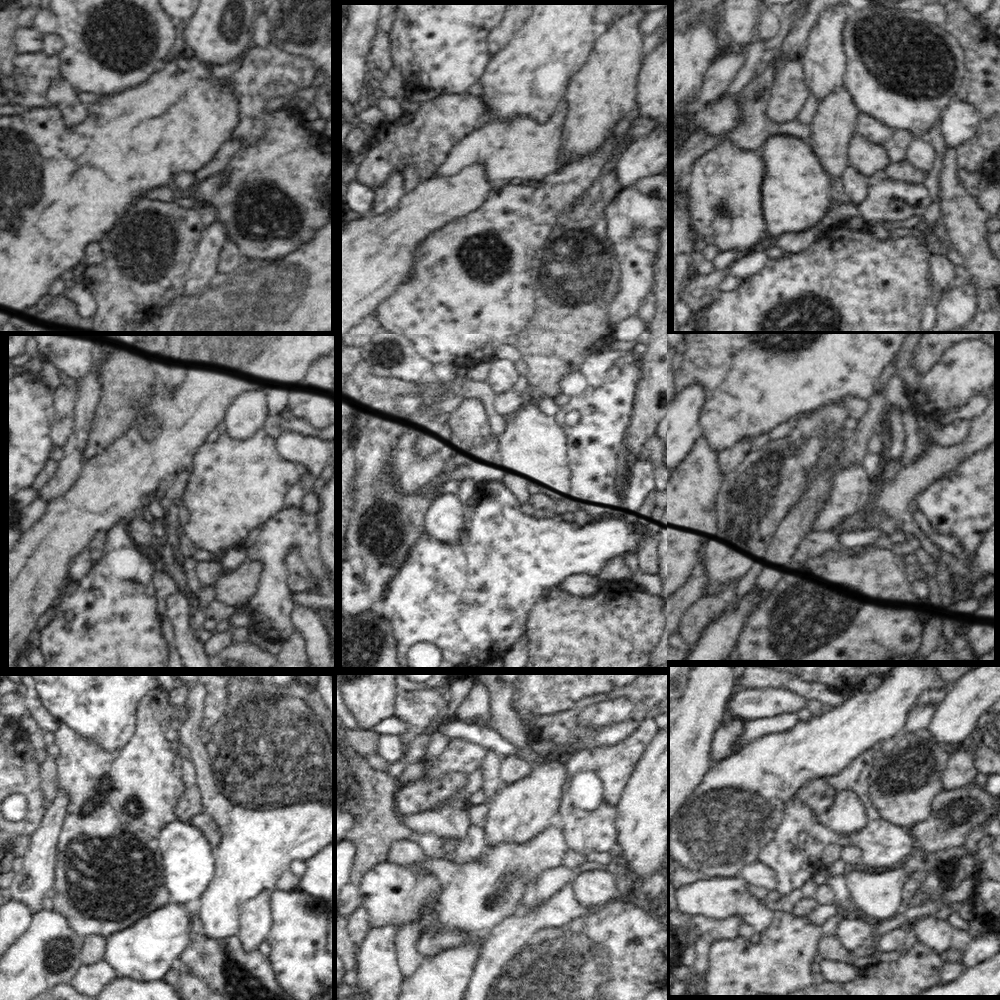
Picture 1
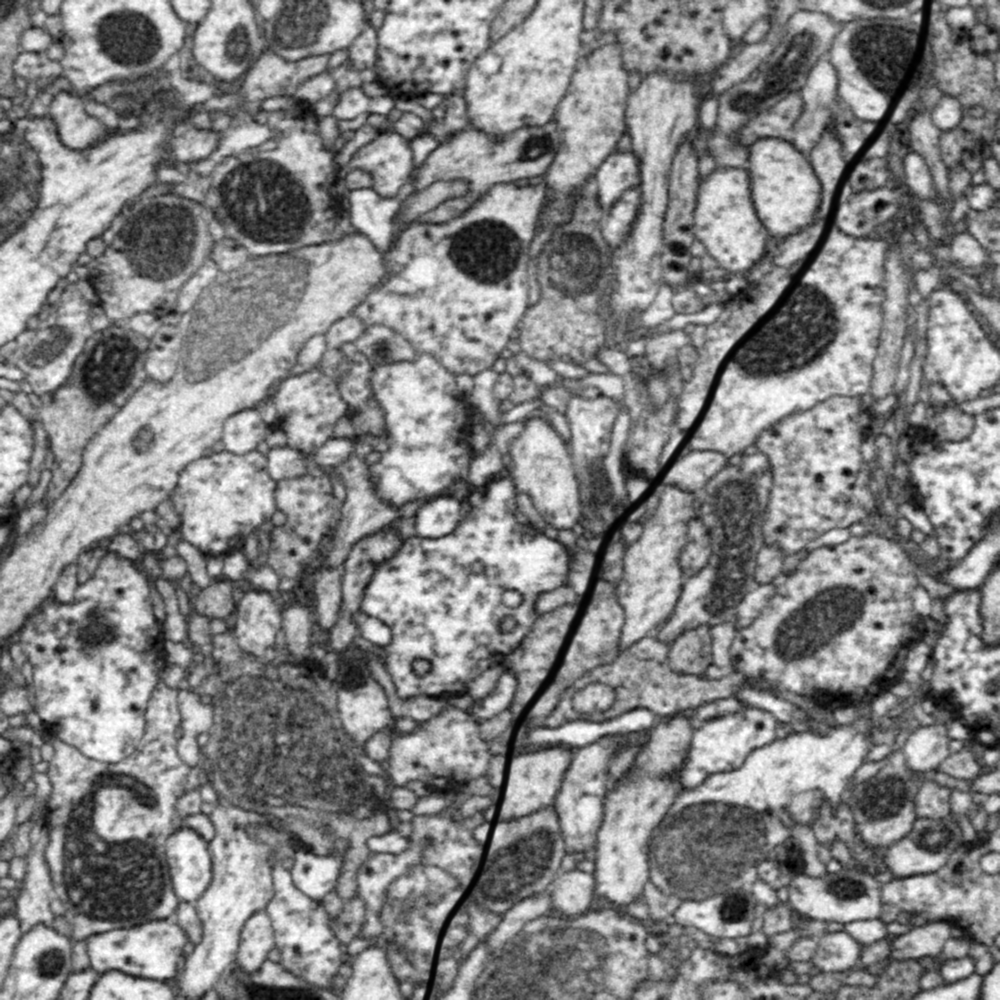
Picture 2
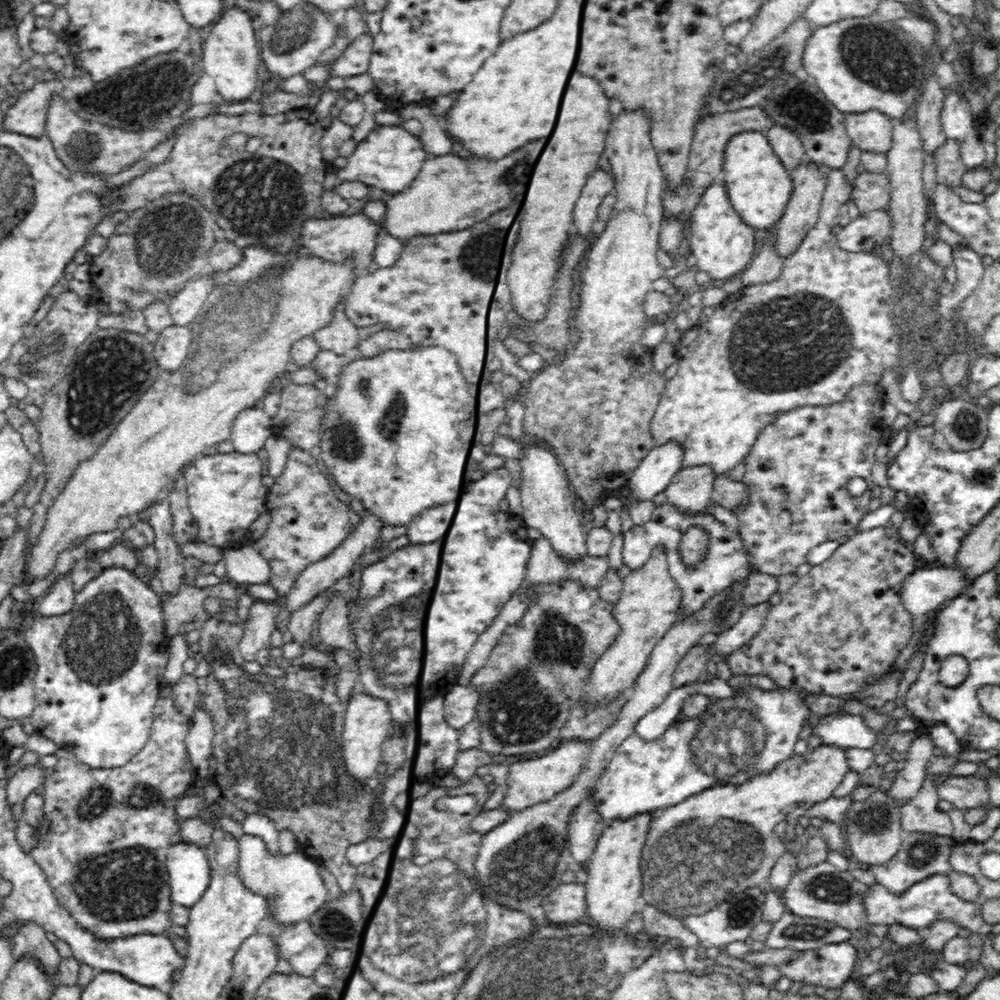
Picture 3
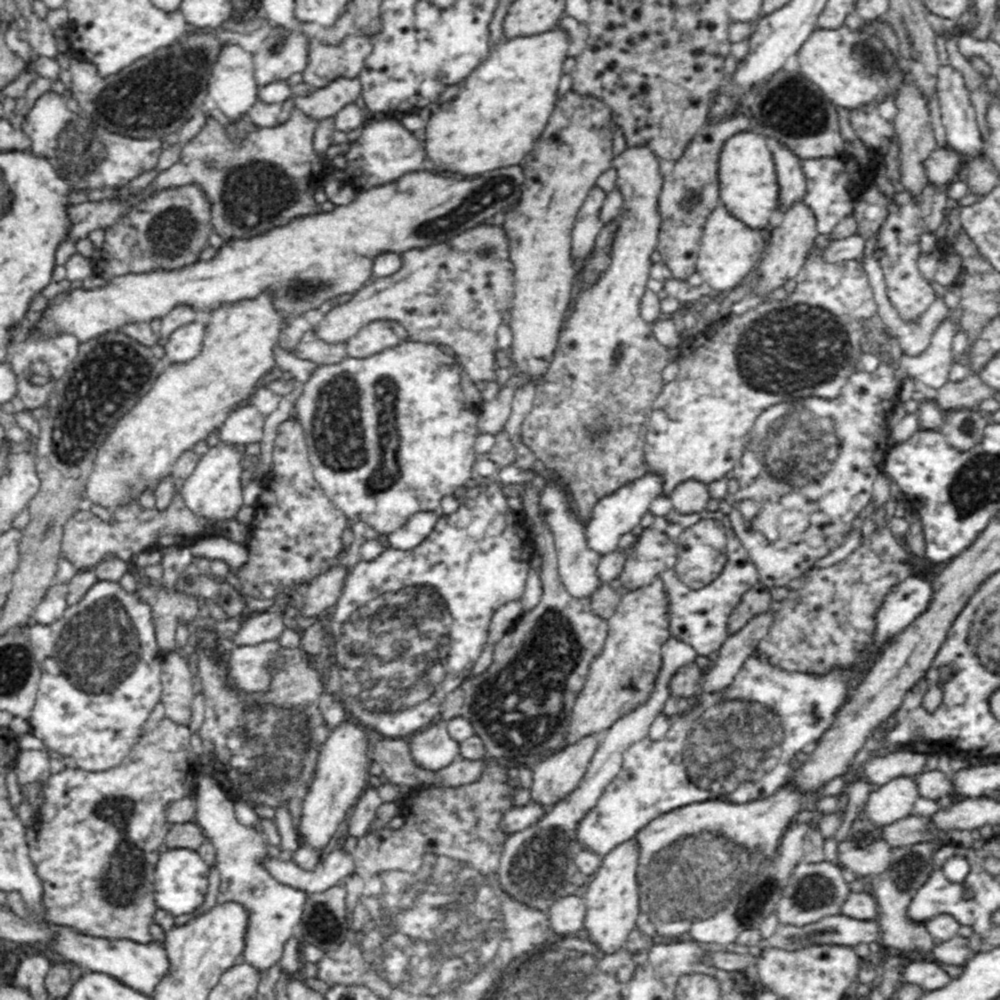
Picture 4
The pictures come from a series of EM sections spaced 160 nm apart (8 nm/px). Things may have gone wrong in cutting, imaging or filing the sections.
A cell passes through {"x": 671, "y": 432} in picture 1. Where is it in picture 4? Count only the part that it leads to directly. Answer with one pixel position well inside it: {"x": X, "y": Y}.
{"x": 616, "y": 514}

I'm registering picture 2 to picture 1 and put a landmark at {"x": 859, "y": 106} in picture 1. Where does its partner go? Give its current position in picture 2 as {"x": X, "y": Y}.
{"x": 865, "y": 112}

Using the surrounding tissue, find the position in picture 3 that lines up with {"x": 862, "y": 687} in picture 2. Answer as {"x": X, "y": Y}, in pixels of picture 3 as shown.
{"x": 863, "y": 688}

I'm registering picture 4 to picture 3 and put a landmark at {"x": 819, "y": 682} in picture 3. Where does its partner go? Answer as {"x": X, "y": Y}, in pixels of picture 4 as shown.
{"x": 822, "y": 683}

